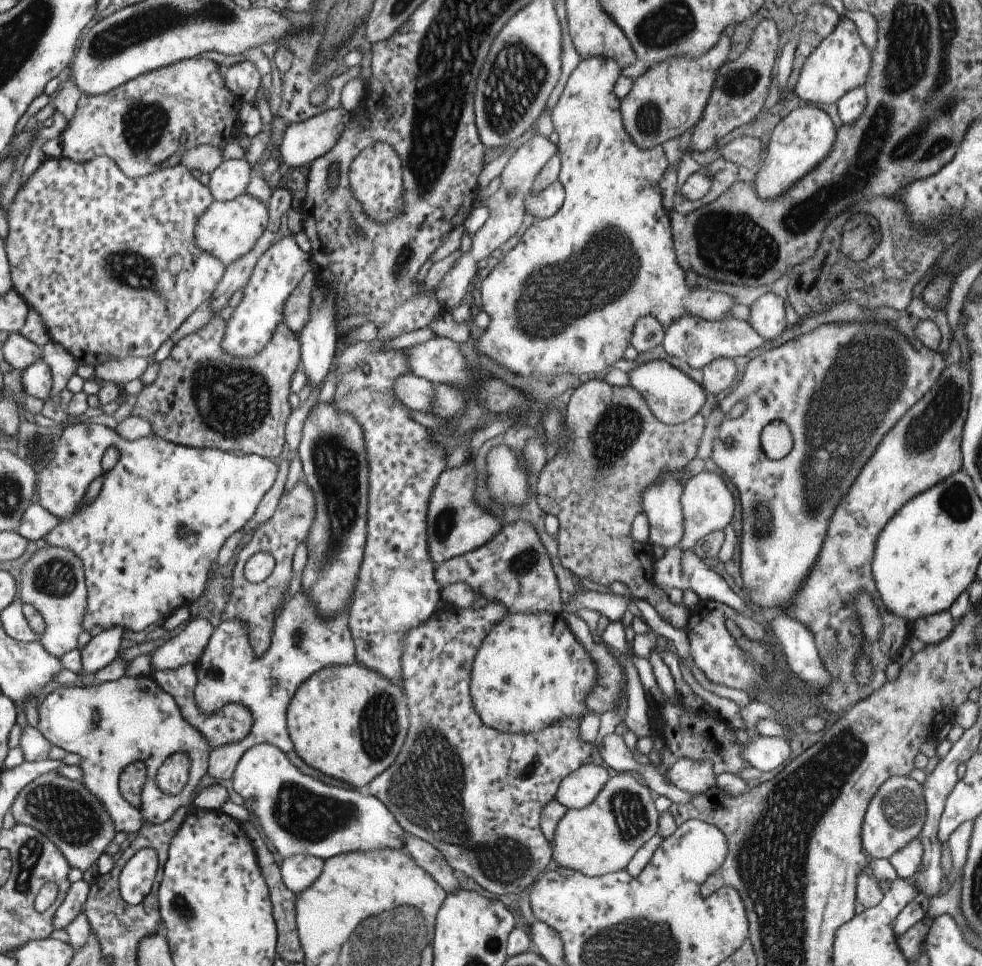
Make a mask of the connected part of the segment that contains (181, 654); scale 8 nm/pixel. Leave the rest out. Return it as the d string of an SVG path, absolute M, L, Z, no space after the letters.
M189 619L189 624L167 640L161 647L151 652L150 667L155 670L175 670L186 664L195 665L201 656L213 626L205 619Z

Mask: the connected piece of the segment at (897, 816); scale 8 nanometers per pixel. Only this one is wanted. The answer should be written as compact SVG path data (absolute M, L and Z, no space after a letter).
M889 777L884 780L869 800L860 826L860 843L863 852L871 858L888 859L910 840L917 839L924 816L925 803L922 785L906 777Z

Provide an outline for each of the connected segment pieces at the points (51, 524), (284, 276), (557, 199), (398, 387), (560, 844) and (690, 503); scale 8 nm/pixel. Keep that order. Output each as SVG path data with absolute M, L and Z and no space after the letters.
M31 503L20 518L16 532L27 540L44 538L57 526L59 520L39 503Z
M292 235L276 239L257 259L249 278L242 287L241 301L225 320L222 349L236 357L250 357L261 350L271 338L275 325L282 321L281 309L286 296L289 296L293 287L301 280L302 274L305 274L307 269L311 269L312 265L309 253L301 251L295 245Z
M559 181L552 182L546 186L539 194L533 194L525 198L524 211L538 219L553 216L564 201L564 190Z
M413 374L397 378L393 385L397 398L410 411L428 412L434 399L434 384Z
M615 773L587 806L566 809L561 816L550 840L553 862L588 877L622 871L637 848L658 831L659 813L651 797L652 792L631 774Z
M702 471L686 482L683 492L680 496L680 505L684 514L684 533L679 541L678 547L681 550L692 550L693 545L702 536L713 531L721 531L722 528L730 522L733 516L733 496L725 482L719 475L710 472Z

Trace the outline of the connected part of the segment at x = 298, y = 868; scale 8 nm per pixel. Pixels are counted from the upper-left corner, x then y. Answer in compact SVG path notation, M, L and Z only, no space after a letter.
M294 854L279 861L283 884L294 894L305 890L322 871L324 860L308 854Z

